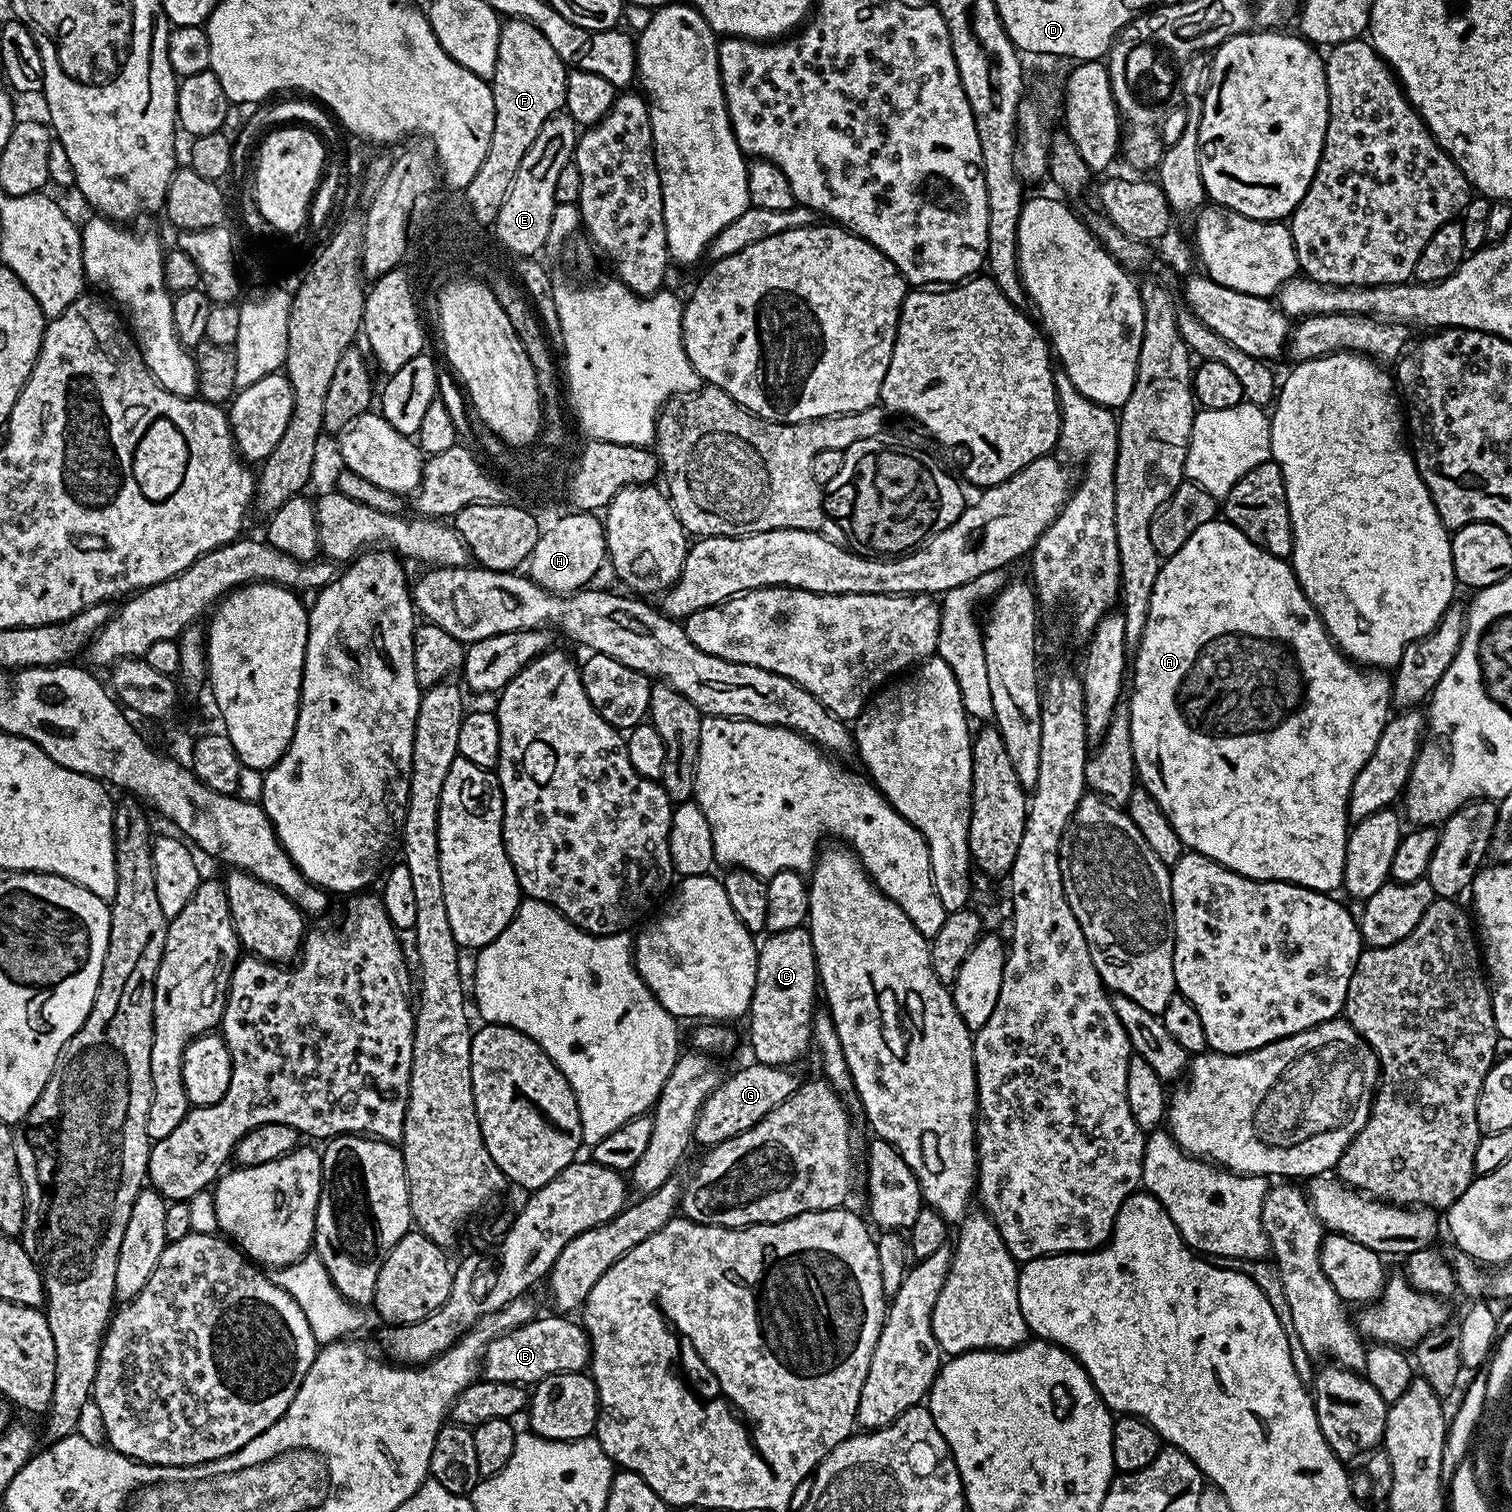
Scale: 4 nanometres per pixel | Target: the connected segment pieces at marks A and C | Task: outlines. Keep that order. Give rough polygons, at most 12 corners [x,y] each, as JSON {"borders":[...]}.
{"borders":[[[1223,518],[1126,705],[1185,849],[1343,885],[1392,681]],[[807,927],[763,937],[746,1013],[755,1063],[813,1043],[818,973]]]}

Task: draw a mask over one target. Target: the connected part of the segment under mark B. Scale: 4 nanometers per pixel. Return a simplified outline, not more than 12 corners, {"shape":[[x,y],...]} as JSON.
{"shape":[[537,1315],[488,1341],[482,1376],[535,1386],[590,1364],[588,1334]]}

